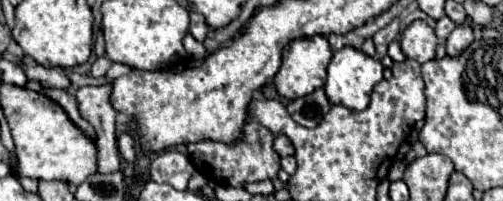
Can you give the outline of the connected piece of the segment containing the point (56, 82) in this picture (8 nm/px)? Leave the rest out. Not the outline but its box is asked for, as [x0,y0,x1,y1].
[24,65,70,89]

